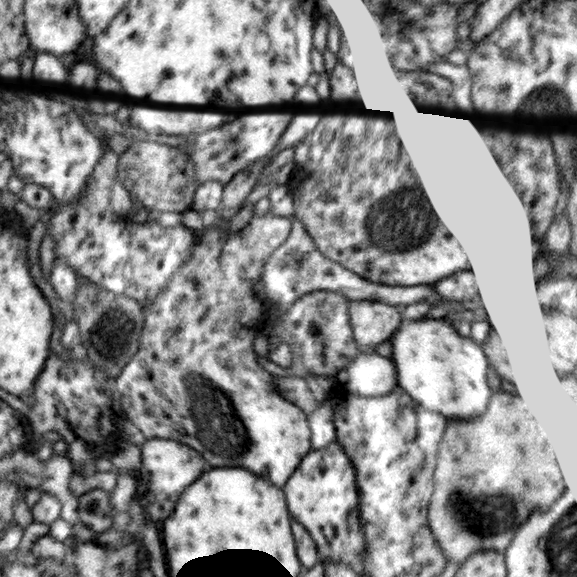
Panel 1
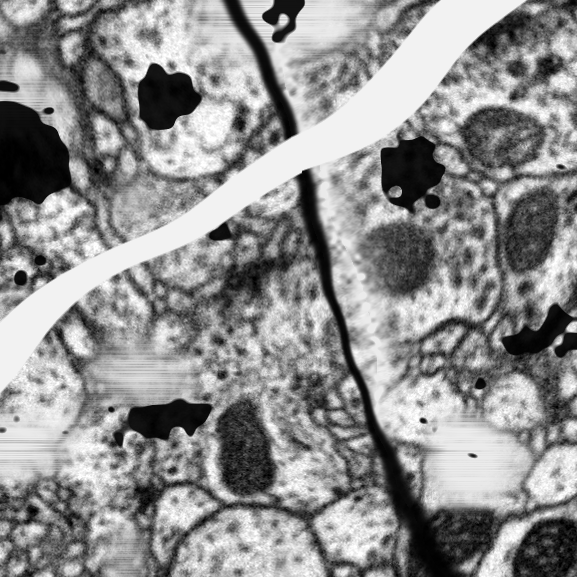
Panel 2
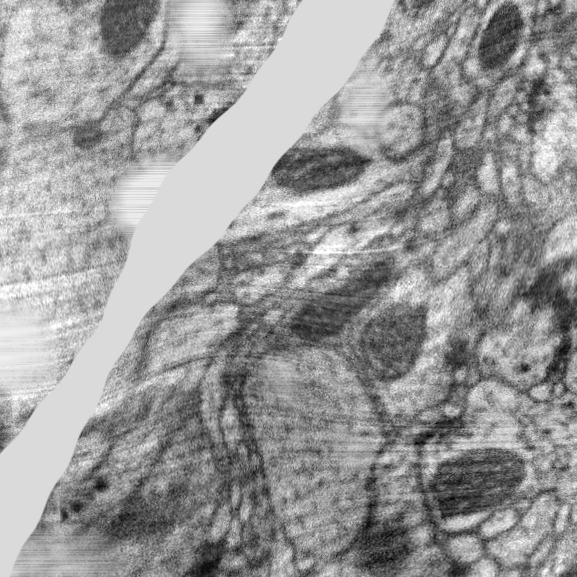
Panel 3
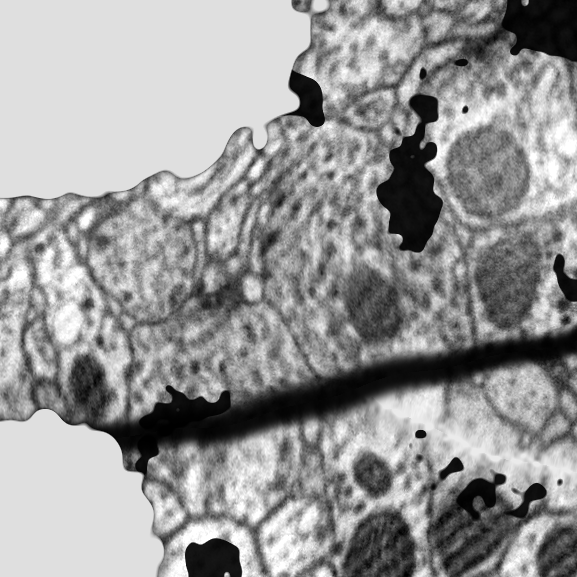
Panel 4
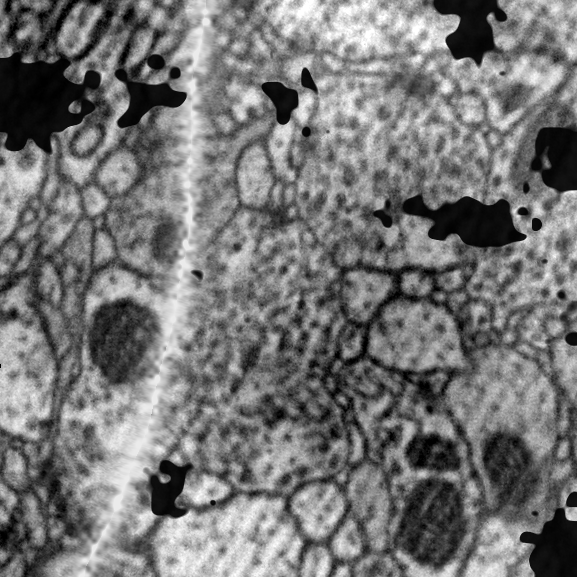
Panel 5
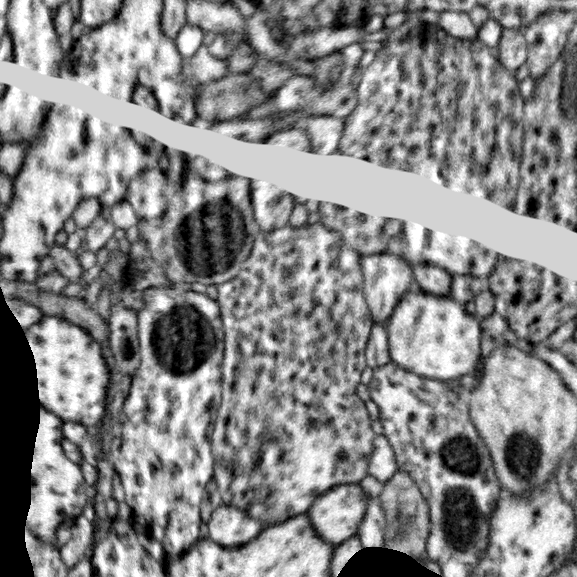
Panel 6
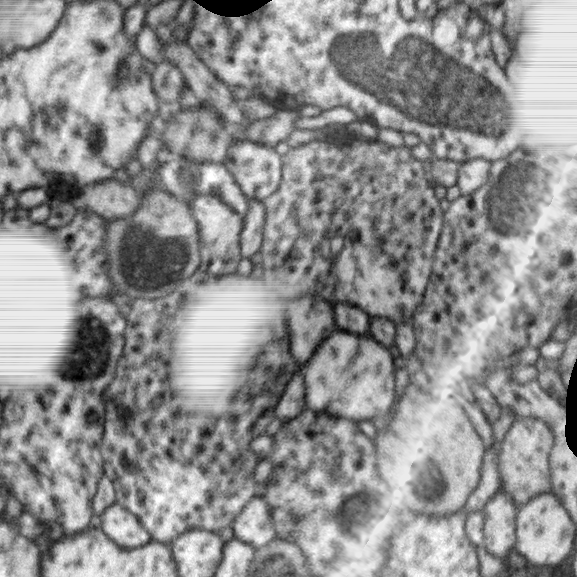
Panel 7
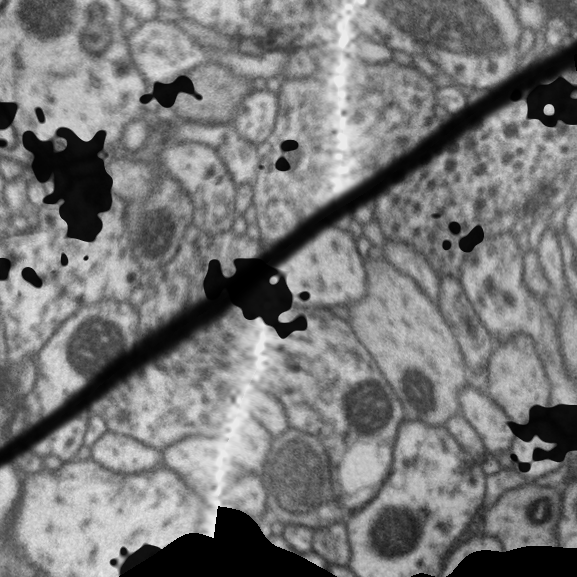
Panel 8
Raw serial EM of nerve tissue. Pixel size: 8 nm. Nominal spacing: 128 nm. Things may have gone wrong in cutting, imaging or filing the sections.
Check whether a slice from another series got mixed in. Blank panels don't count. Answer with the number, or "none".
3

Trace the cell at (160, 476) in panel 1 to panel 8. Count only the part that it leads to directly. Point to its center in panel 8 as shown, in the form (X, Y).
(112, 451)

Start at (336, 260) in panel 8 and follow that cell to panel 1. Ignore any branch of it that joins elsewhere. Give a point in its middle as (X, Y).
(446, 373)

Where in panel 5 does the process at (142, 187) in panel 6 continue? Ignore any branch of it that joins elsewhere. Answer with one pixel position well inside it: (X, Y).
(123, 171)

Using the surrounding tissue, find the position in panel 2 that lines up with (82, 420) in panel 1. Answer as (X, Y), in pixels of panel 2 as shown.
(112, 473)

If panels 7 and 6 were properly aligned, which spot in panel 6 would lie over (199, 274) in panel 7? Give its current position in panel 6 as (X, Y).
(259, 244)

